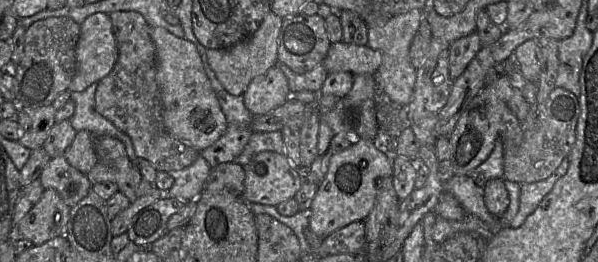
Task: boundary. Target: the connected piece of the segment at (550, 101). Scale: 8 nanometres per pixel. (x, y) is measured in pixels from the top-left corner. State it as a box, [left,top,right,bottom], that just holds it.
[503,87,580,184]

